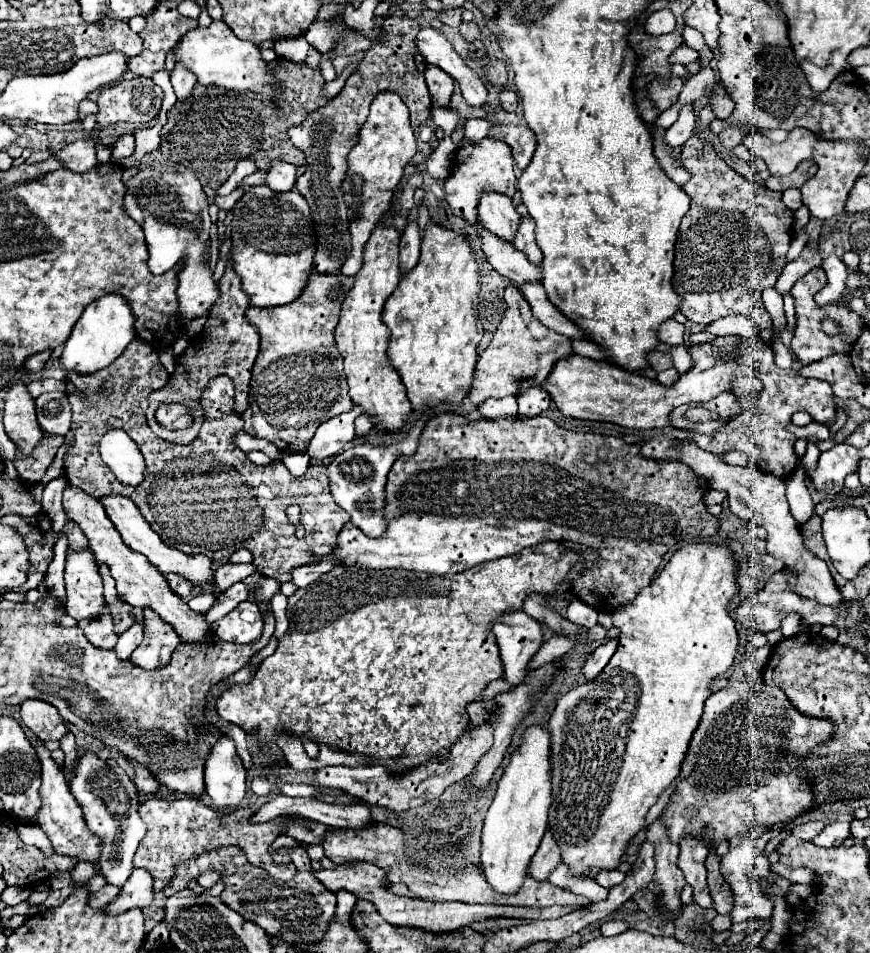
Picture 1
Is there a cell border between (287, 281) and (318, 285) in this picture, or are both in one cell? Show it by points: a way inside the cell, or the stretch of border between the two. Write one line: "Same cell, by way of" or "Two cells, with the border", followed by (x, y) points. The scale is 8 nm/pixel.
Two cells, with the border (250, 306), (260, 308), (278, 307), (288, 305), (289, 303), (296, 301), (303, 294), (303, 291), (307, 288), (310, 276), (315, 273)

